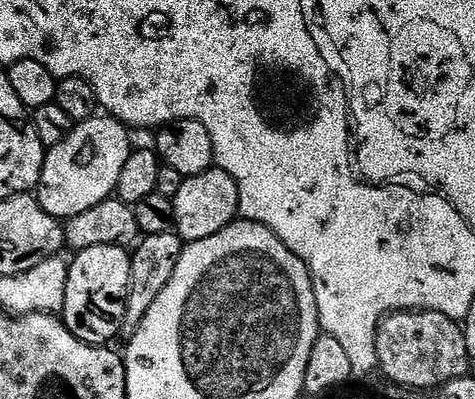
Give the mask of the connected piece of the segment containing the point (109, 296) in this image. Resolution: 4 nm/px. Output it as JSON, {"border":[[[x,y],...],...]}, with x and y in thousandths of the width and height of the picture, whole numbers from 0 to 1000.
{"border":[[[187,619],[164,627],[141,667],[141,717],[128,802],[162,850],[219,870],[259,830],[267,742],[276,717],[276,634],[238,619]]]}

